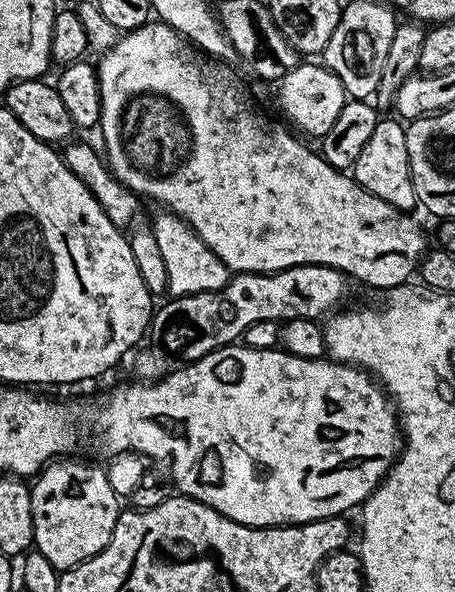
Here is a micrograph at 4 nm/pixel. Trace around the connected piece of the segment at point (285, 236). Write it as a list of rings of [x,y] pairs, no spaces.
[[[148,21],[143,26],[126,32],[116,41],[113,49],[102,52],[100,59],[103,60],[98,60],[97,74],[101,89],[101,117],[97,131],[98,134],[103,134],[102,150],[112,174],[117,181],[144,200],[152,199],[163,206],[160,208],[181,217],[198,233],[201,241],[205,241],[205,245],[209,245],[209,249],[213,249],[213,253],[221,257],[228,272],[248,271],[270,275],[273,271],[284,271],[297,265],[321,265],[342,271],[352,280],[360,279],[371,287],[383,287],[382,289],[404,286],[410,280],[407,278],[416,274],[429,245],[422,229],[411,220],[412,216],[389,205],[389,201],[381,201],[381,197],[373,197],[373,193],[369,193],[361,184],[355,182],[350,174],[326,163],[318,150],[310,151],[298,134],[292,133],[286,126],[283,128],[279,123],[270,123],[261,112],[255,111],[242,81],[227,68],[230,66],[226,62],[216,61],[204,55],[195,44],[178,35],[172,27],[158,21]]]

